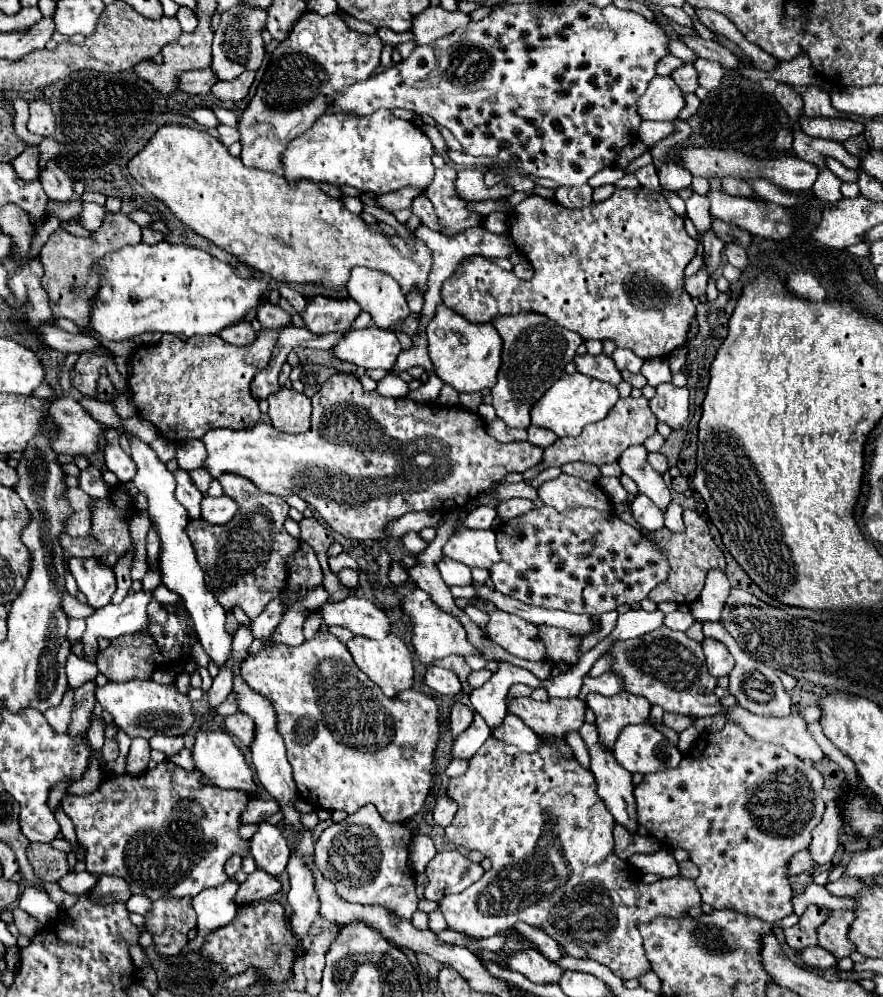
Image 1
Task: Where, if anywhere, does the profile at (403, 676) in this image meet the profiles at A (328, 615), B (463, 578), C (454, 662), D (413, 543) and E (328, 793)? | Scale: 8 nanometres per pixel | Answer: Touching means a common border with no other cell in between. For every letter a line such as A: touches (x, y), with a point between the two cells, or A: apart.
A: touches (371, 638)
B: apart
C: apart
D: apart
E: touches (370, 678)

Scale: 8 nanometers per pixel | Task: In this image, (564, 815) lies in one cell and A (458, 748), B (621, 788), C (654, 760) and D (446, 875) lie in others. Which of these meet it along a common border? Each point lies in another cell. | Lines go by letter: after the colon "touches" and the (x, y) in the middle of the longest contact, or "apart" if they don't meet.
A: touches (480, 747)
B: touches (601, 797)
C: apart
D: touches (463, 889)

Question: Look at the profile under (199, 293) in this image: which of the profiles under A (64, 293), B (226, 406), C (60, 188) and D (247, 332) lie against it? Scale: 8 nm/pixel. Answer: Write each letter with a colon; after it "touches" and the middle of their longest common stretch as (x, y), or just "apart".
A: touches (115, 250)
B: touches (202, 334)
C: apart
D: touches (231, 325)

